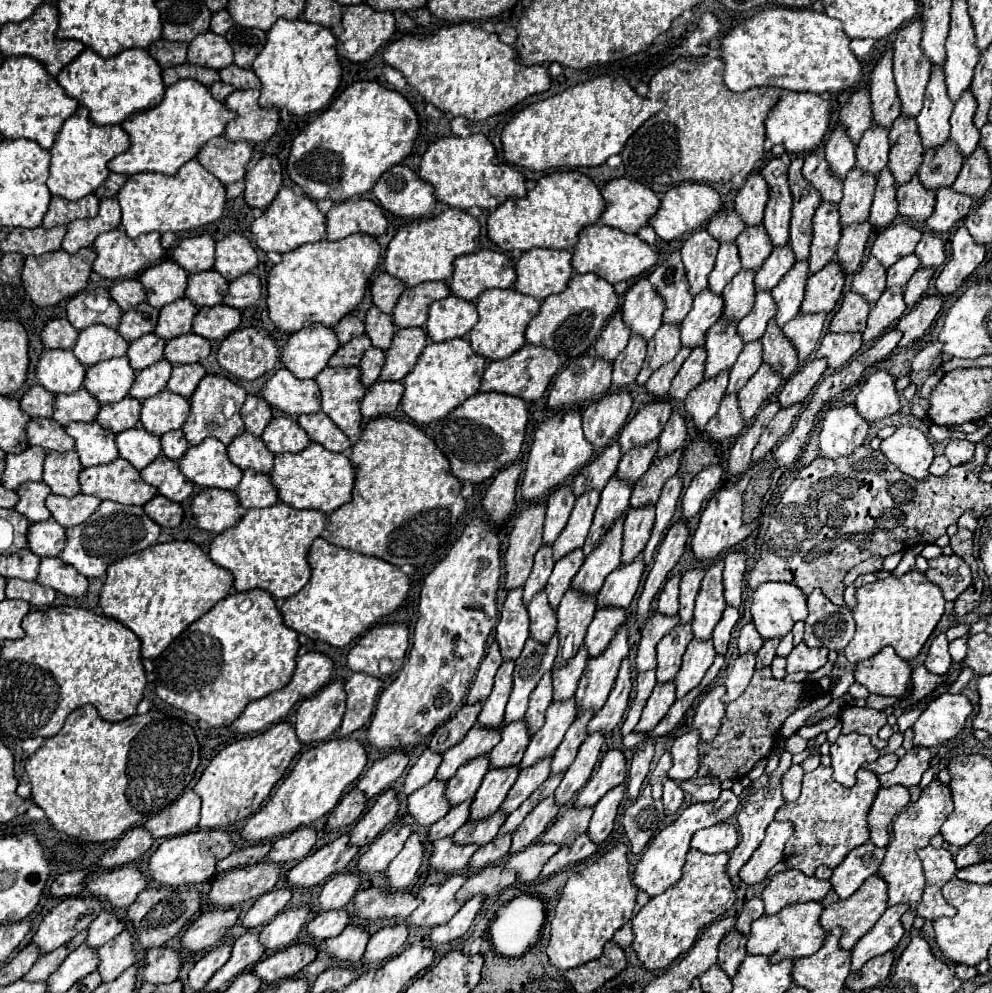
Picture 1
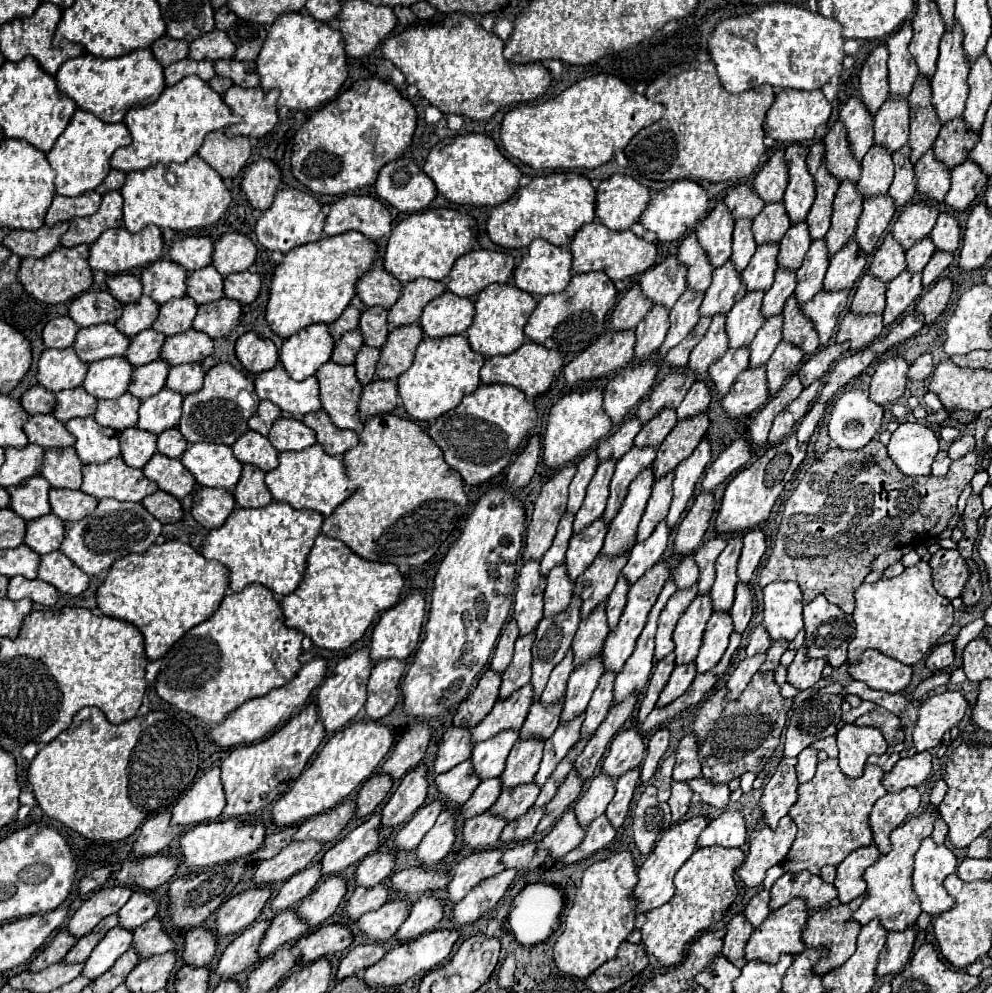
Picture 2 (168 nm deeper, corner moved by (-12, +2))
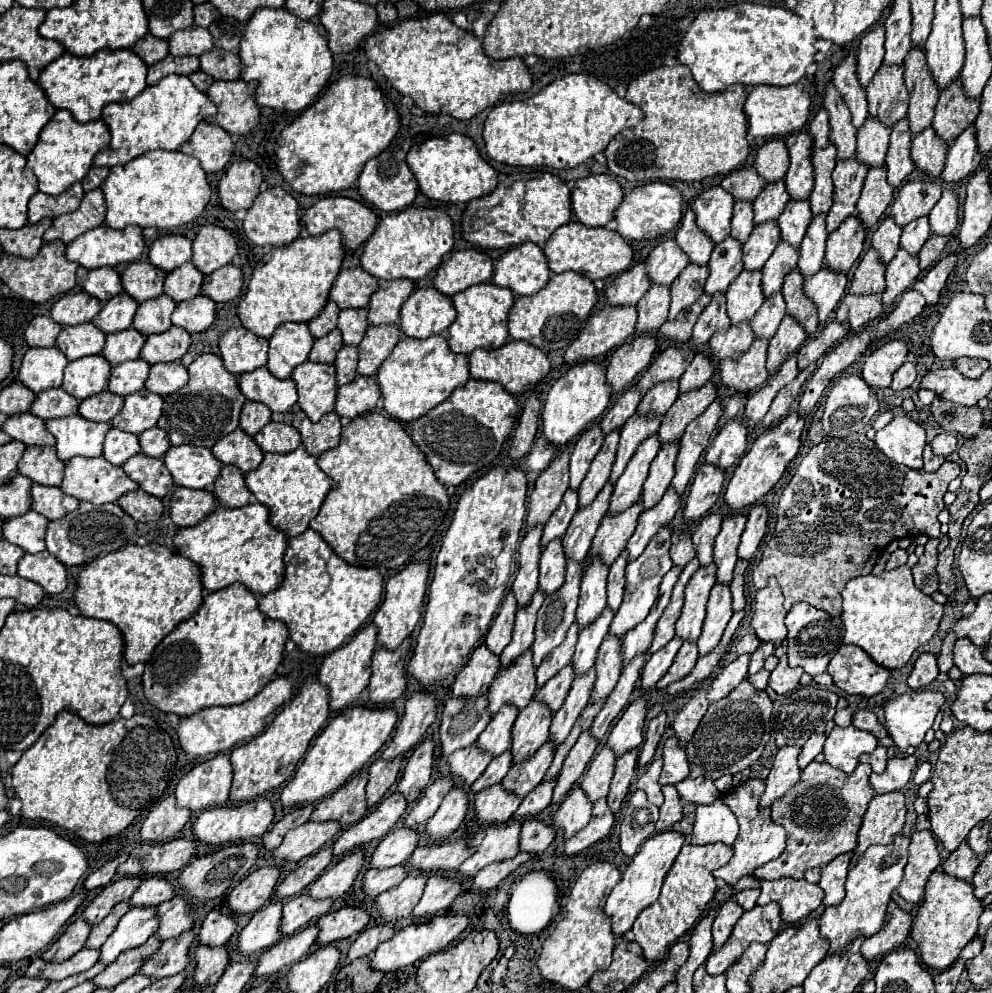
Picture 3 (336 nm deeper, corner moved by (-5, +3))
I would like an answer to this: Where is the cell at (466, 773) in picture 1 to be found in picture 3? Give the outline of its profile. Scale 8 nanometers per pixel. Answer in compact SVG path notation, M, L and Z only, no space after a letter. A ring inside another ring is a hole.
M511 704L499 708L499 712L491 718L491 724L483 730L483 736L479 736L479 746L493 756L499 756L499 752L505 752L511 748L511 728L517 718L519 710Z

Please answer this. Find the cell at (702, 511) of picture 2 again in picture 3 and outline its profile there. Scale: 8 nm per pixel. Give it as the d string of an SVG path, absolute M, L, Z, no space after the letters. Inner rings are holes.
M703 460L697 466L697 474L691 484L691 492L685 504L685 512L683 512L685 520L695 522L703 518L705 512L717 502L723 484L725 484L725 470Z

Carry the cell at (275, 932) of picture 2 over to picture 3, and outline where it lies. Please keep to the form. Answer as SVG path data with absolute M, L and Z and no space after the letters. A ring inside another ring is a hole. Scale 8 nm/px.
M307 892L299 894L299 896L293 896L291 900L287 900L285 908L283 908L283 922L281 922L283 936L289 936L295 930L301 930L311 920L313 922L319 920L323 914L329 912L329 908L331 908L333 902L335 902L335 898L317 900L317 898L311 898Z

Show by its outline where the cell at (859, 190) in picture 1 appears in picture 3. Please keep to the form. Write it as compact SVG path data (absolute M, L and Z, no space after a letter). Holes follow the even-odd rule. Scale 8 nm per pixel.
M867 116L865 124L857 132L857 160L867 164L869 168L883 166L889 146L889 134L891 128L879 124L877 118Z

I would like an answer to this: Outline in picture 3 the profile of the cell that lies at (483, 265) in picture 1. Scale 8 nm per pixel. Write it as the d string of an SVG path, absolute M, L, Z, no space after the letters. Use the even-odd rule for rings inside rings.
M469 248L453 252L443 260L433 278L433 288L445 296L453 296L469 286L491 280L493 260L481 250Z

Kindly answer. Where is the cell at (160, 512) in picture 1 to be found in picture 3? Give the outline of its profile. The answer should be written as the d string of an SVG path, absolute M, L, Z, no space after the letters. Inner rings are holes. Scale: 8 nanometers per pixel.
M141 490L125 492L117 500L117 504L137 522L151 522L163 514L161 500L155 496L149 496L147 492L141 492Z

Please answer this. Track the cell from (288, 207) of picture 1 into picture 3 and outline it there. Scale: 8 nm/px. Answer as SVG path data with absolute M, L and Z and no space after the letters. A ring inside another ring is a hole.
M267 188L253 200L253 206L247 210L247 216L243 220L245 236L257 246L287 246L301 232L301 220L297 216L297 210L297 200L289 192L285 192L283 188Z

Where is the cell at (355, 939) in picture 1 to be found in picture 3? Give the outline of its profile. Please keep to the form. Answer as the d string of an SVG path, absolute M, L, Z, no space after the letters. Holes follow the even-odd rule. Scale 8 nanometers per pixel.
M409 874L401 884L389 888L387 892L375 898L375 908L383 922L397 922L399 918L407 918L415 904L419 902L429 874Z

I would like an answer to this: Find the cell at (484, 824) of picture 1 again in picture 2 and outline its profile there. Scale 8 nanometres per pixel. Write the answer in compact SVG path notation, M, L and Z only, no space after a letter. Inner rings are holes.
M526 783L526 785L514 787L514 789L506 789L500 793L498 801L490 807L490 813L504 817L506 821L514 821L534 805L538 793L540 793L540 789L534 783Z

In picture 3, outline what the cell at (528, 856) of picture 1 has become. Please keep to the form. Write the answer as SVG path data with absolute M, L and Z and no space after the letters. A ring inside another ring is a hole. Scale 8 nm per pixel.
M577 784L571 788L571 792L561 802L553 818L553 824L565 832L565 838L571 838L571 834L587 826L587 822L591 820L591 808L593 804L585 796L583 788Z

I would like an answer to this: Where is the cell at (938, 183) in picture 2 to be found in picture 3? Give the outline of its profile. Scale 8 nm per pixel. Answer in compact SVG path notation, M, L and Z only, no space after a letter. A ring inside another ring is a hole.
M929 126L915 136L913 146L911 146L911 158L917 170L927 174L929 178L937 178L943 172L947 148L949 148L947 142L943 142L935 134L935 130Z

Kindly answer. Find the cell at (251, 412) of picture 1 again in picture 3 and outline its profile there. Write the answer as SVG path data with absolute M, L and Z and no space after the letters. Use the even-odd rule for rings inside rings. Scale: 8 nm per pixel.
M245 402L239 418L239 428L249 436L255 436L271 420L271 410L261 402Z

